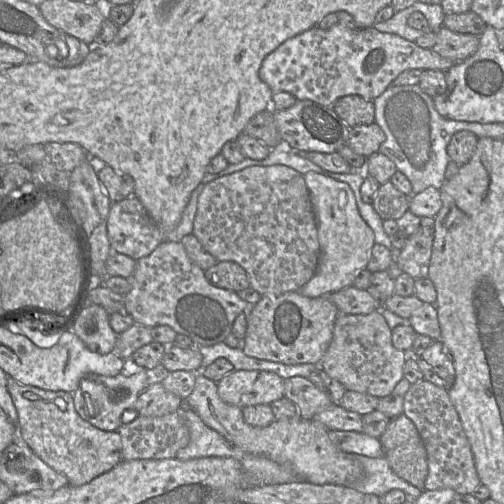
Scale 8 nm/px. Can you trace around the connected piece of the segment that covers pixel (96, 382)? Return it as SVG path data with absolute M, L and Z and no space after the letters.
M132 368L116 376L88 374L84 376L72 393L73 403L79 416L94 427L104 431L117 431L124 425L121 421L126 410L136 410L136 402L157 373L146 369Z

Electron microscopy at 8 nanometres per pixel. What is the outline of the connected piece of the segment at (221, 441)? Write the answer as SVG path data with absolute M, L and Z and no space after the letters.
M183 406L179 412L189 429L190 441L185 448L178 451L176 459L185 461L206 457L234 457L239 461L242 452L230 445L218 432L206 426L192 409Z

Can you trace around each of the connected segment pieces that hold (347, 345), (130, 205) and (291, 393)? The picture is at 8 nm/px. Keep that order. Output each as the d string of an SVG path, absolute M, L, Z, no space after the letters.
M375 310L369 314L338 314L331 342L320 364L331 378L341 382L347 390L383 398L391 395L395 386L404 377L403 368L408 353L396 349L392 344L392 330L381 314L381 310Z
M136 196L111 204L107 218L107 236L112 251L134 260L149 255L166 240Z
M300 376L284 379L284 397L297 406L303 419L314 419L333 404L326 392Z

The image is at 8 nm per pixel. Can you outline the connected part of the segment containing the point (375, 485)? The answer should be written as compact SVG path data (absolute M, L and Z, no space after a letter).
M360 454L352 455L363 468L362 479L353 486L359 492L384 496L390 490L399 489L408 497L418 498L423 491L397 476L385 456L371 458Z

